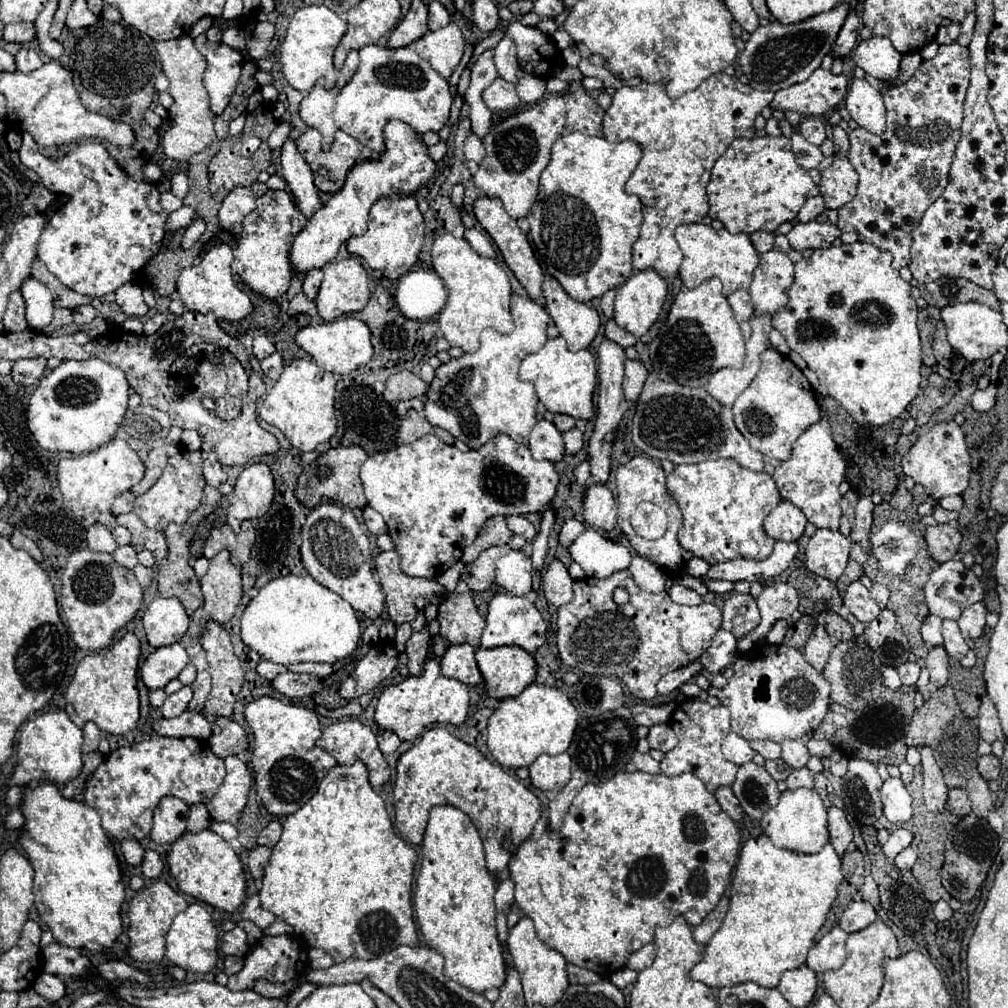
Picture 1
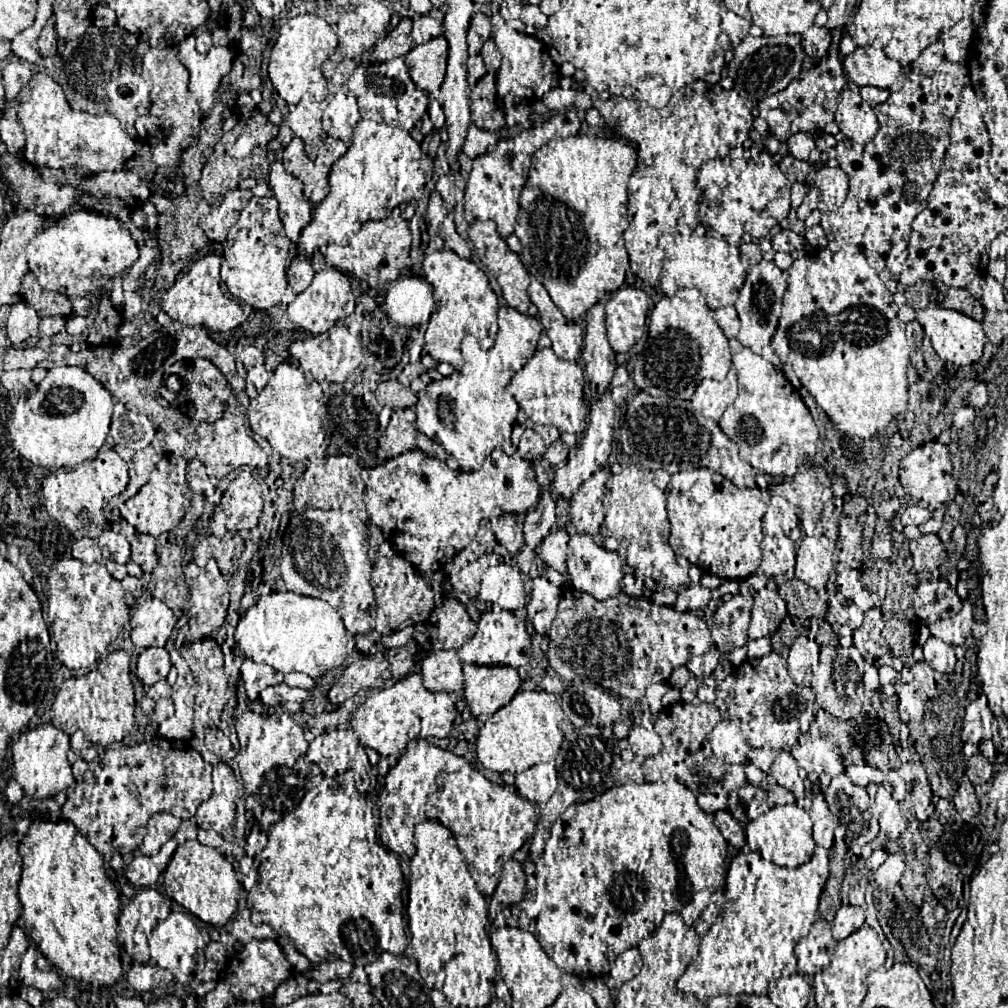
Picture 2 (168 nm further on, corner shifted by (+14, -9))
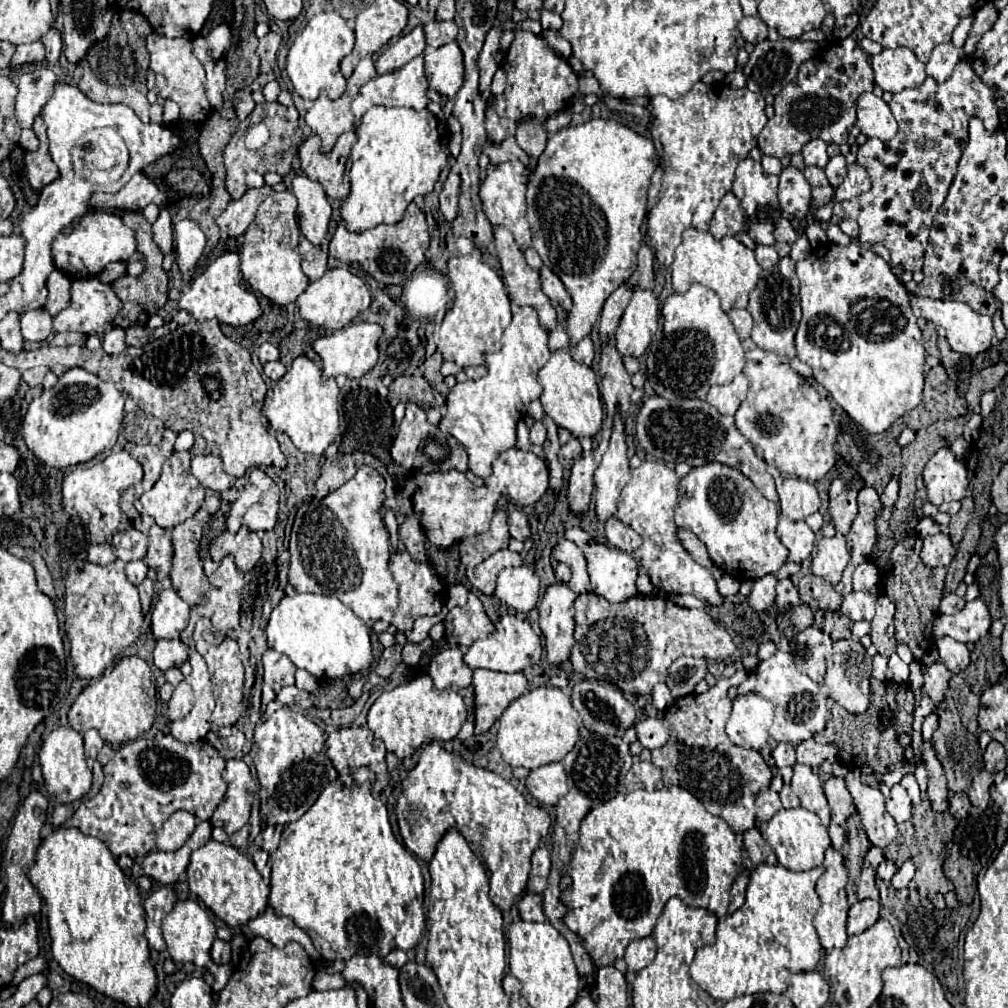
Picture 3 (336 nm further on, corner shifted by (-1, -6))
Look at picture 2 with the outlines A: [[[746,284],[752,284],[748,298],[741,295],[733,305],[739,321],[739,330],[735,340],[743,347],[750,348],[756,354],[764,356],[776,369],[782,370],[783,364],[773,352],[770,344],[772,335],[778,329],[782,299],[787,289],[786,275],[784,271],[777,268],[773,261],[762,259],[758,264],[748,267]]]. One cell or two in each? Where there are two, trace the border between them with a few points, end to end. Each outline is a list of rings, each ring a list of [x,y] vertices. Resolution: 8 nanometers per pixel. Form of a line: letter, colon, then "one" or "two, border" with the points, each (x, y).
A: one

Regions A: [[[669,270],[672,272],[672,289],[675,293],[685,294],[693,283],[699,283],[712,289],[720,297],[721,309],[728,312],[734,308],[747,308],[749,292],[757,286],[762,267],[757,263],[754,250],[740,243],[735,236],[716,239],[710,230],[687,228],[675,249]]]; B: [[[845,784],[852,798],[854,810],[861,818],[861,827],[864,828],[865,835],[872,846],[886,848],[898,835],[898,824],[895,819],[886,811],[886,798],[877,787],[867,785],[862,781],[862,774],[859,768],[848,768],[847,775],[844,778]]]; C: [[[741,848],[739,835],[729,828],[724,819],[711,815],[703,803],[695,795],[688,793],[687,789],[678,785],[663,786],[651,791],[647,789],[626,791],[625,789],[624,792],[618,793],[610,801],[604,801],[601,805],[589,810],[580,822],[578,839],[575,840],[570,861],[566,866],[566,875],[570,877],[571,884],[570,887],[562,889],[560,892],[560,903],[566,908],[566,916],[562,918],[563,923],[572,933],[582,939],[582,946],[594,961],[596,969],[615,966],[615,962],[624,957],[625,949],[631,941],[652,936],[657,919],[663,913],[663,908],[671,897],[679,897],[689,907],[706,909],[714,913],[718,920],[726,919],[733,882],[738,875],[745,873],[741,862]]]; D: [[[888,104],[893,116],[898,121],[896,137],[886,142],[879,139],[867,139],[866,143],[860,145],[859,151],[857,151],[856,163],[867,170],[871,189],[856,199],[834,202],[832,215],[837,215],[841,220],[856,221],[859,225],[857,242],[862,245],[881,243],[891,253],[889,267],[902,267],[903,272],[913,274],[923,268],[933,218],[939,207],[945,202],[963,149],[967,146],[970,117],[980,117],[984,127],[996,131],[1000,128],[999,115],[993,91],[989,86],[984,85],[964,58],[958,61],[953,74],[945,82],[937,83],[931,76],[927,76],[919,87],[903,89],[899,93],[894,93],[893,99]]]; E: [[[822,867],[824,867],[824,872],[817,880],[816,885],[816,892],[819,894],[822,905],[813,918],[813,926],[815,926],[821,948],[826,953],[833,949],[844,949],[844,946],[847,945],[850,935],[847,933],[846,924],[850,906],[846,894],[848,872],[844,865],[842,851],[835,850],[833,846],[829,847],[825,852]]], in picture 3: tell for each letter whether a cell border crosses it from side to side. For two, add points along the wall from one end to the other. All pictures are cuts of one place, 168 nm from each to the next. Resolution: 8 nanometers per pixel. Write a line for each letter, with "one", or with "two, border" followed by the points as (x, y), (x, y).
A: one
B: one
C: one
D: one
E: one

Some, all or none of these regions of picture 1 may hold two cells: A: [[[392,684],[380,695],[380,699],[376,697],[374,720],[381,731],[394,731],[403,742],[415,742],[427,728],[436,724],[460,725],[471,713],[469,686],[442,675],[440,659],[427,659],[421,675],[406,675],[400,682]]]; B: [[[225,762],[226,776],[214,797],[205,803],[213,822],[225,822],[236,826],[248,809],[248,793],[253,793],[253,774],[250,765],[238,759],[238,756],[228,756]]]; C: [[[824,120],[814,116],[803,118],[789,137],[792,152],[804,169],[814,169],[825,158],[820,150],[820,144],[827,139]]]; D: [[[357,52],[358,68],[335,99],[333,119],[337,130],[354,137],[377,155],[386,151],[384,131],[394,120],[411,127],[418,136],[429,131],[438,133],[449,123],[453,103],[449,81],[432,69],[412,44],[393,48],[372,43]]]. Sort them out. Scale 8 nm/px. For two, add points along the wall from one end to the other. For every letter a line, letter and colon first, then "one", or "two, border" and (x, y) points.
A: one
B: one
C: two, border (795, 131), (798, 131), (809, 142), (819, 146)
D: one

